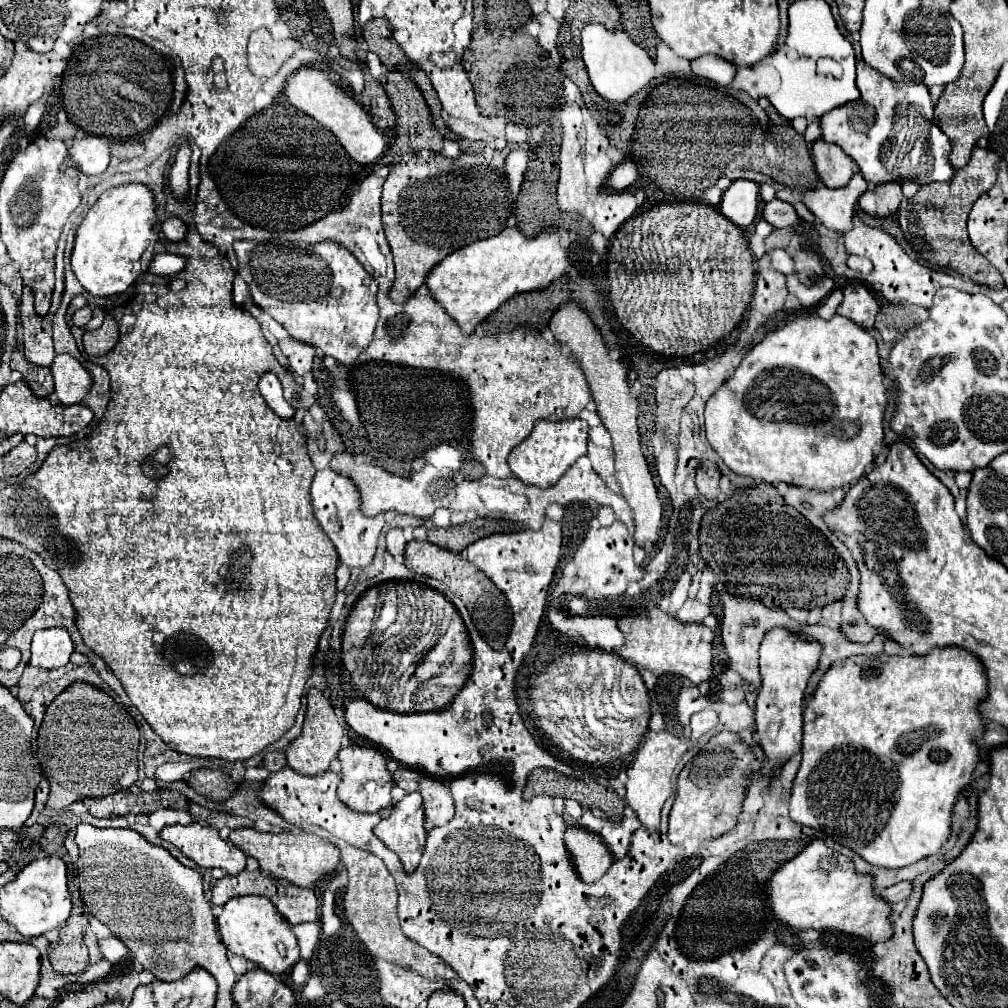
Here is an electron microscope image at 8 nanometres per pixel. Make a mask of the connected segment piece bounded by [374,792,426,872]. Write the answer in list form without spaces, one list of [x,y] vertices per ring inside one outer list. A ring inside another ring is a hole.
[[[406,794],[390,812],[388,818],[382,818],[380,824],[374,828],[374,834],[398,854],[402,866],[406,872],[412,872],[416,864],[420,862],[424,844],[426,844],[426,832],[424,832],[424,812],[422,812],[422,800],[420,794]]]

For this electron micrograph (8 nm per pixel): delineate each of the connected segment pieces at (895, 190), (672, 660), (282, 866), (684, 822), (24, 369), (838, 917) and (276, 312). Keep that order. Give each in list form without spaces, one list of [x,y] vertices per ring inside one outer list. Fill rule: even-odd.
[[[886,182],[886,184],[878,184],[876,188],[866,190],[858,198],[858,204],[866,214],[880,218],[880,216],[894,214],[902,200],[904,200],[904,196],[902,196],[900,184],[898,182]]]
[[[654,608],[646,610],[640,616],[628,616],[618,620],[618,628],[626,634],[626,644],[616,648],[624,660],[632,662],[636,668],[650,670],[652,674],[678,674],[686,676],[692,684],[702,684],[714,674],[714,640],[720,638],[720,632],[706,628],[704,624],[682,624],[670,614]]]
[[[240,828],[240,830],[232,830],[228,838],[242,852],[256,858],[260,862],[262,872],[278,880],[288,880],[294,886],[302,886],[302,888],[312,888],[318,878],[334,872],[340,862],[340,850],[316,834],[286,832],[286,830],[280,834],[262,834],[254,828]]]
[[[716,734],[678,776],[678,796],[670,810],[668,840],[672,844],[682,844],[686,838],[712,840],[730,832],[738,822],[744,788],[754,774],[754,760],[754,754],[736,734]]]
[[[22,354],[14,356],[14,368],[22,372],[26,384],[30,386],[30,390],[40,396],[40,398],[46,398],[54,392],[54,380],[52,380],[52,374],[50,374],[50,368],[42,368],[42,366],[36,366],[32,362],[28,362]]]
[[[822,840],[810,842],[800,854],[796,854],[792,860],[782,864],[768,880],[766,888],[772,914],[778,922],[782,922],[788,928],[794,930],[832,930],[832,932],[844,932],[852,936],[860,936],[872,944],[886,942],[892,936],[892,924],[888,920],[890,916],[890,904],[884,902],[880,896],[874,894],[872,880],[868,876],[860,876],[854,872],[854,864],[842,856],[840,852],[826,848]]]
[[[236,240],[234,252],[240,264],[238,274],[246,280],[254,304],[264,308],[276,322],[280,322],[292,338],[316,346],[322,356],[330,356],[342,366],[352,366],[358,360],[362,348],[366,348],[372,342],[374,328],[378,322],[378,306],[376,306],[378,284],[356,260],[356,256],[342,244],[332,240],[324,240],[318,244]]]

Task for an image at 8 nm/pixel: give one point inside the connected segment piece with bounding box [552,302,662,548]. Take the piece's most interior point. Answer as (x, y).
(618, 409)

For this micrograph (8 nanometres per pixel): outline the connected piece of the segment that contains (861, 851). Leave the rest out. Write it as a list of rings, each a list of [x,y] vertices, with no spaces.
[[[936,648],[930,656],[848,656],[844,660],[836,660],[820,678],[814,694],[804,704],[804,740],[802,740],[802,764],[794,778],[792,798],[790,798],[790,818],[814,830],[822,830],[834,842],[850,848],[860,858],[864,858],[872,866],[880,868],[902,868],[910,866],[926,856],[936,854],[950,836],[950,816],[954,802],[962,788],[974,782],[974,768],[980,762],[980,748],[976,748],[974,738],[980,736],[984,726],[980,712],[976,708],[976,700],[984,698],[984,672],[980,672],[980,664],[976,664],[976,656],[968,656],[968,652],[960,652],[960,648]]]

